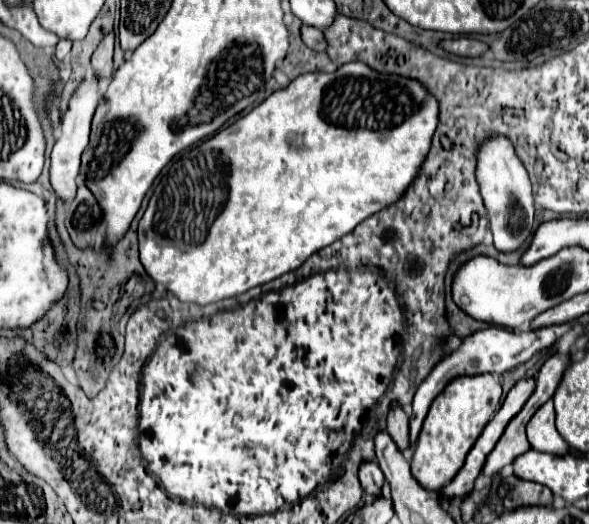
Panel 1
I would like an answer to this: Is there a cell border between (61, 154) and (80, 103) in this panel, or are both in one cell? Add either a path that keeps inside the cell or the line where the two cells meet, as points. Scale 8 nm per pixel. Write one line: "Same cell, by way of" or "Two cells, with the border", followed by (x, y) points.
Same cell, by way of (75, 136)

